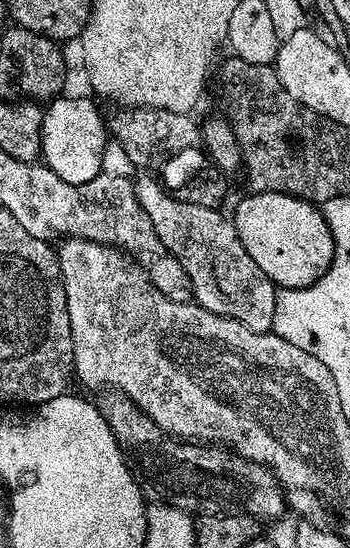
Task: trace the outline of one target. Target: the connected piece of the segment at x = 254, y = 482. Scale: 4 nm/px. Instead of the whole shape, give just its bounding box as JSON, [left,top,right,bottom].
[98,393,288,520]

